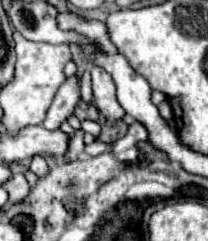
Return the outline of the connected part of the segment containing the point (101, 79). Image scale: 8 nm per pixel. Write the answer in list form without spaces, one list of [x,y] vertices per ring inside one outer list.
[[[92,66],[92,90],[94,90],[94,104],[98,106],[100,114],[106,118],[106,124],[112,126],[114,122],[124,118],[124,110],[116,100],[116,88],[104,70],[98,70],[98,66]]]

